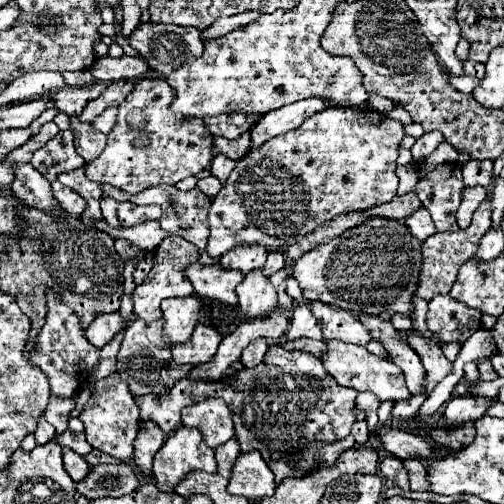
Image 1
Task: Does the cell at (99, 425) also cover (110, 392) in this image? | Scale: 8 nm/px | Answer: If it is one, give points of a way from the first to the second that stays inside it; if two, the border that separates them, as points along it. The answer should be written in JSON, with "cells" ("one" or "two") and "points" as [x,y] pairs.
{"cells":"one","points":[[106,417]]}

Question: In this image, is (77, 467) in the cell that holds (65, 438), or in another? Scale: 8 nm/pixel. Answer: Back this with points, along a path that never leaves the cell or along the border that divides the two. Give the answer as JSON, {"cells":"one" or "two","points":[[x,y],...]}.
{"cells":"two","points":[[62,447],[70,448],[71,450],[73,450],[73,452],[79,454],[79,456],[85,457]]}

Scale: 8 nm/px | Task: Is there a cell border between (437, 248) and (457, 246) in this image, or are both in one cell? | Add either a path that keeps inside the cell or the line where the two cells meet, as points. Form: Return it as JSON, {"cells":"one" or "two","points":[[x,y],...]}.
{"cells":"one","points":[[445,238]]}

